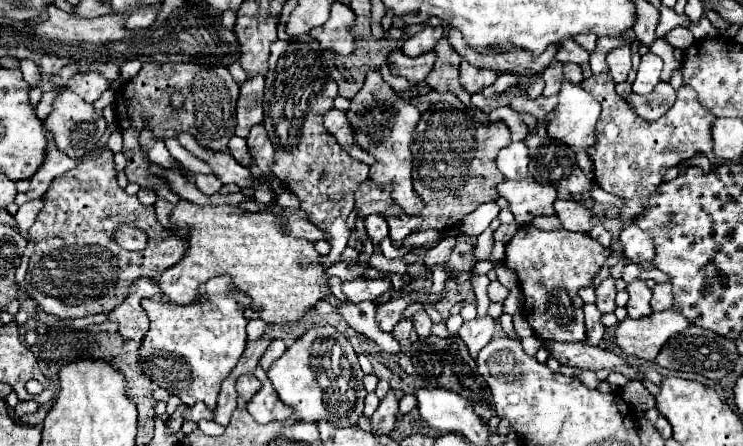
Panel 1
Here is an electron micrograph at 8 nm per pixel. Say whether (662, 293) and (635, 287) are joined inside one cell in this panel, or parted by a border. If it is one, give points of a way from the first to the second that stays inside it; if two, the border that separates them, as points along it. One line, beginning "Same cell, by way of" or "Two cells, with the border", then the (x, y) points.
Two cells, with the border (652, 290), (652, 298), (650, 301), (650, 305), (654, 311)

